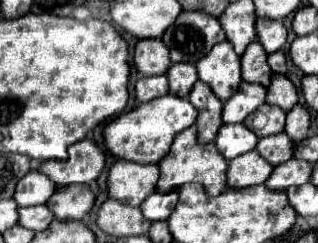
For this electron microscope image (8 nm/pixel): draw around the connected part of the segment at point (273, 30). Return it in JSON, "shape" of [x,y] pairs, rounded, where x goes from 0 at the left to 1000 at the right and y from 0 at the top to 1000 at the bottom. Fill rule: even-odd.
{"shape":[[[849,74],[805,82],[805,148],[824,198],[855,222],[899,181],[899,115],[887,91],[849,91]]]}

